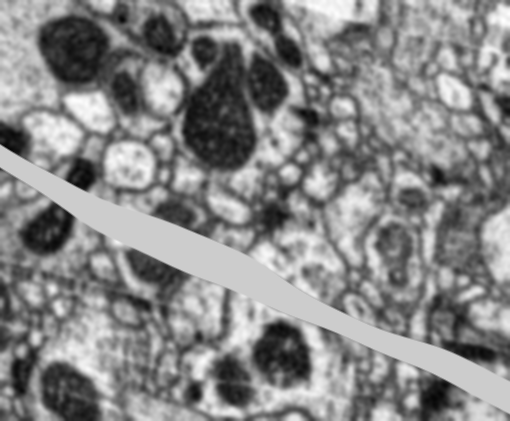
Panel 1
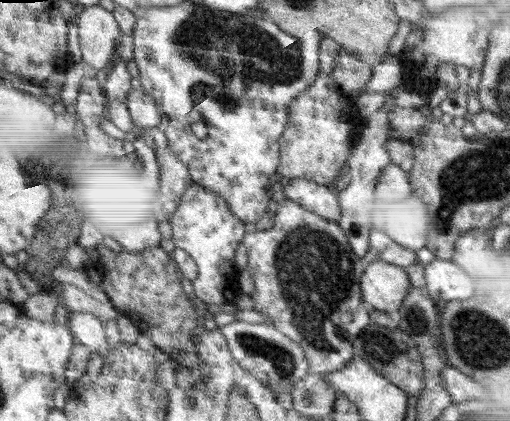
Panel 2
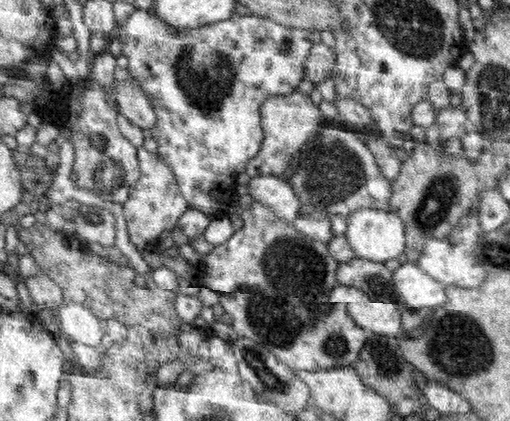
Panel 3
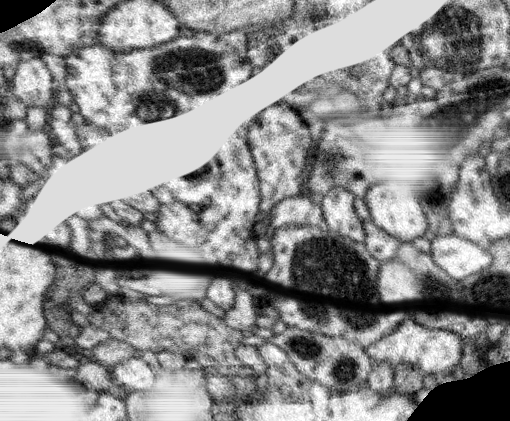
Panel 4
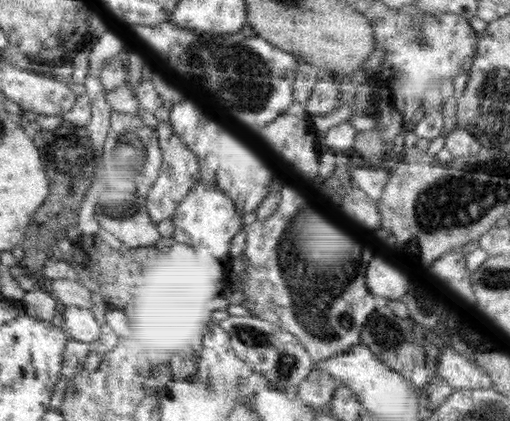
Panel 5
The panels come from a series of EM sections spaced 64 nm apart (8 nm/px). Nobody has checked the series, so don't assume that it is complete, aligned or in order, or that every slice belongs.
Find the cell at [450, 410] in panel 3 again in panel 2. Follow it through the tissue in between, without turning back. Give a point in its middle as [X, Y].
[460, 388]

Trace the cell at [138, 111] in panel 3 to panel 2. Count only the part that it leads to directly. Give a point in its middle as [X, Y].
[146, 114]

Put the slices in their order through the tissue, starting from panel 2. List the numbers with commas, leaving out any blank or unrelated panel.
2, 5, 4, 1, 3

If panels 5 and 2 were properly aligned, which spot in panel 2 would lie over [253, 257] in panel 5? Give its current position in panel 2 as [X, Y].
[252, 264]

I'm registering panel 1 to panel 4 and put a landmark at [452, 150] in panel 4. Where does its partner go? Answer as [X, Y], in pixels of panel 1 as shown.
[39, 212]

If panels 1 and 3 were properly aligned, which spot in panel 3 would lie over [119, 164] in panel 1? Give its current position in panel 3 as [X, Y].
[389, 234]

